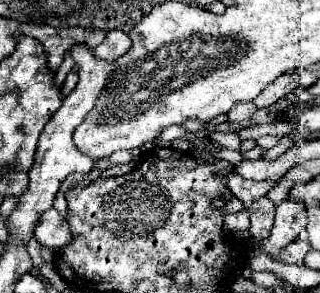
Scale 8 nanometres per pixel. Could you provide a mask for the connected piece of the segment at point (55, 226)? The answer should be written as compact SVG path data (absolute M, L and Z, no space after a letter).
M55 208L47 210L41 216L41 220L35 226L35 238L43 246L49 246L49 248L55 248L55 250L67 246L73 240L67 220L61 218L61 214Z

